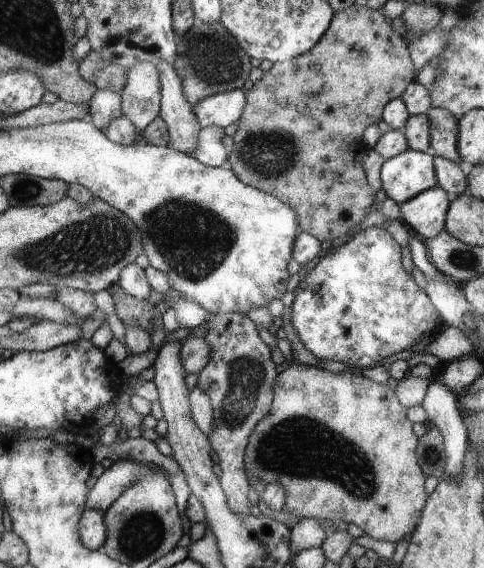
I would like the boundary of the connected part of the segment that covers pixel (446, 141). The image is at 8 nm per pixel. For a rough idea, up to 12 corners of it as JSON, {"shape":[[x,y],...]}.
{"shape":[[431,107],[430,152],[455,163],[458,118]]}

